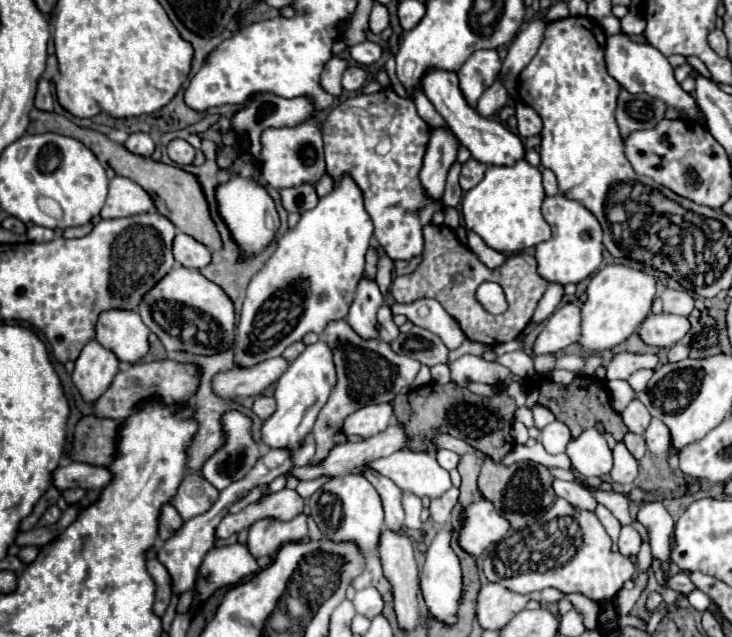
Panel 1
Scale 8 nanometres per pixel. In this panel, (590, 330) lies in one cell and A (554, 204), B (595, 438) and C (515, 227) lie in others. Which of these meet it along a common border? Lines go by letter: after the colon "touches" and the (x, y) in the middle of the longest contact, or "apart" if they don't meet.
A: touches (596, 271)
B: apart
C: apart

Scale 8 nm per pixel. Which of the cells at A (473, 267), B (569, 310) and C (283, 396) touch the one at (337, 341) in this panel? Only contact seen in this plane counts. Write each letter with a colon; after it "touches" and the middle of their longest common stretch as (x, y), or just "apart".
A: apart
B: apart
C: touches (330, 388)

